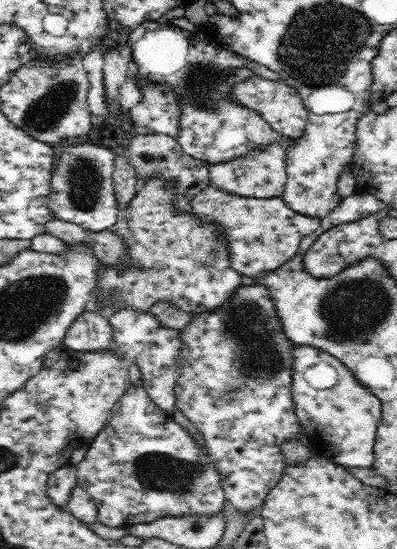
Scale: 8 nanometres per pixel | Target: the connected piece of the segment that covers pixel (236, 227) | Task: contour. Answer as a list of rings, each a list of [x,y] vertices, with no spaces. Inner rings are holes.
[[[208,185],[201,192],[195,193],[194,197],[191,197],[190,204],[193,218],[203,224],[213,224],[215,232],[218,232],[218,236],[222,236],[222,240],[225,240],[230,268],[238,274],[250,278],[256,277],[258,273],[278,269],[280,265],[284,265],[288,259],[294,257],[302,238],[318,229],[321,220],[318,216],[314,217],[290,209],[281,197],[263,200],[255,197],[235,196],[212,185]]]

